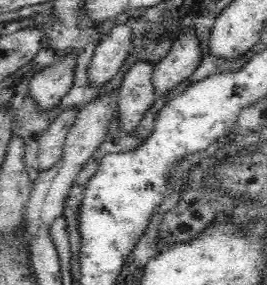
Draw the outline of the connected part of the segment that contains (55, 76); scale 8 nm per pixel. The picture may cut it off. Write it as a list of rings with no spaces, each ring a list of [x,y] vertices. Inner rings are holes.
[[[64,54],[53,65],[38,71],[29,82],[28,95],[34,99],[38,111],[46,112],[56,108],[72,86],[76,54]]]

